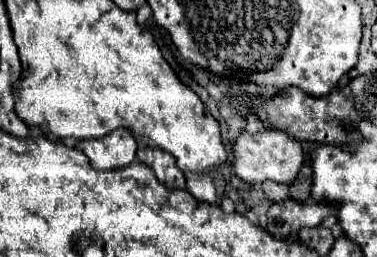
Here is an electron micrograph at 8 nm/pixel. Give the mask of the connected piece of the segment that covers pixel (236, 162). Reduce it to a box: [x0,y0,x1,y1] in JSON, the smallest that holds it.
[232,129,304,185]

